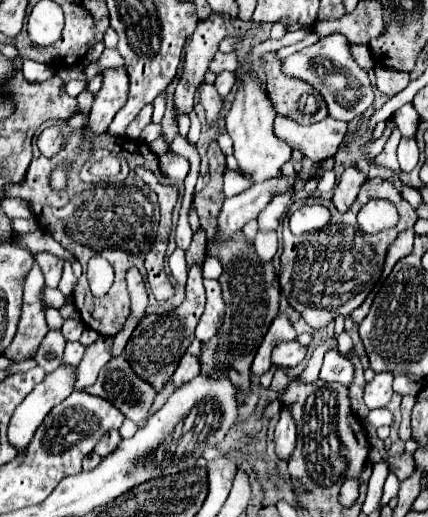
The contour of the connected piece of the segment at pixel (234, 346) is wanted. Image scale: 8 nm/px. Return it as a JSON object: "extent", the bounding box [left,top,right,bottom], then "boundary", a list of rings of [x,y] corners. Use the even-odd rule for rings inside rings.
{"extent":[200,233,280,391],"boundary":[[[242,233],[230,237],[224,243],[226,245],[216,247],[214,255],[224,265],[224,273],[220,275],[218,281],[222,285],[222,295],[226,301],[226,317],[218,335],[214,335],[208,343],[204,343],[200,365],[202,365],[202,373],[218,371],[220,375],[226,375],[236,387],[248,391],[252,359],[270,323],[278,315],[280,287],[278,287],[278,279],[276,279],[272,263],[262,263],[256,251],[250,245],[246,245],[246,239],[242,237]]]}

